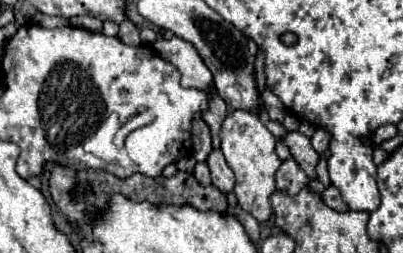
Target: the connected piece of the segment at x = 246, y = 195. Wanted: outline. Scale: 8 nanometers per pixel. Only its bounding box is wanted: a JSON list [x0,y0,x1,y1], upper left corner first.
[220,111,280,223]

